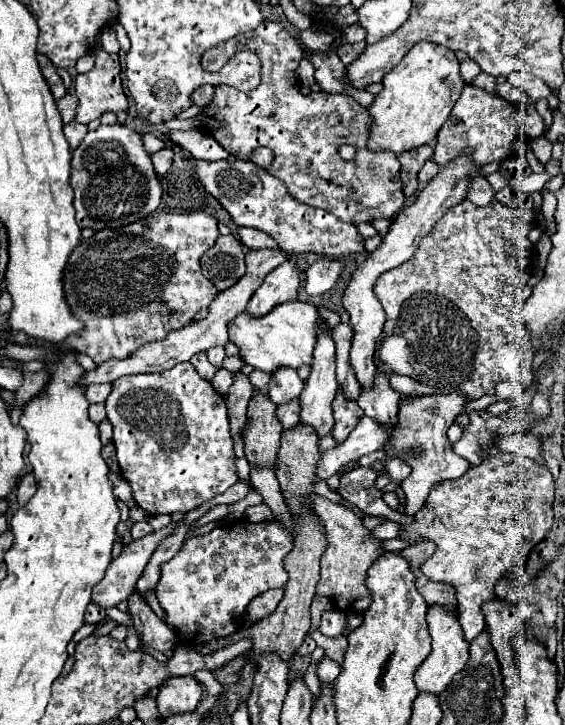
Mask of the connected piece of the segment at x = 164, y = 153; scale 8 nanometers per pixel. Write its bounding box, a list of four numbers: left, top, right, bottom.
[152,147,172,177]

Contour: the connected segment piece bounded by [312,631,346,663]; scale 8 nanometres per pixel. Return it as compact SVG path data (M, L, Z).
M316 631L316 633L312 633L312 639L318 643L318 647L322 647L326 651L328 657L342 663L342 657L344 657L344 651L346 651L346 637L344 635L330 639L330 637L324 637L320 631Z

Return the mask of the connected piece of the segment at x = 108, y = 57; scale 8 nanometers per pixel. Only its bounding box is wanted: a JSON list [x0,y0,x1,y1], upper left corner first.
[74,47,128,125]

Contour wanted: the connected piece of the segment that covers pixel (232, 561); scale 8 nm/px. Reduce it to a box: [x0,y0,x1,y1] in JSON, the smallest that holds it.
[156,519,292,647]

